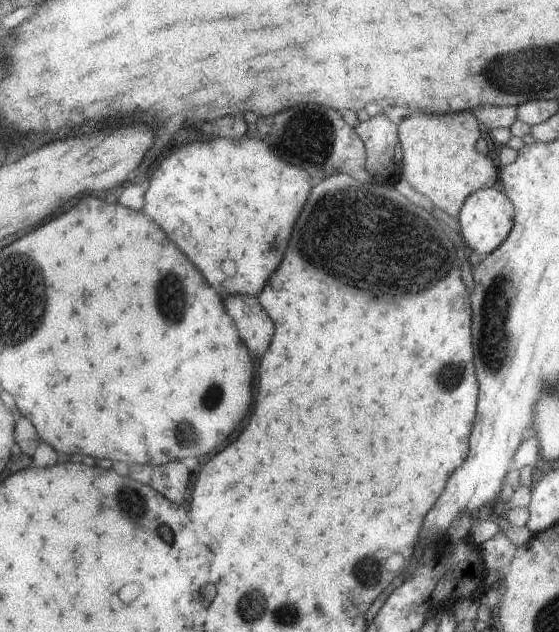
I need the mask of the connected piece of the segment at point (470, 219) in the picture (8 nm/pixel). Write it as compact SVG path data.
M495 187L474 191L463 202L458 220L461 226L460 241L481 255L490 254L509 235L514 224L514 205L506 193Z

